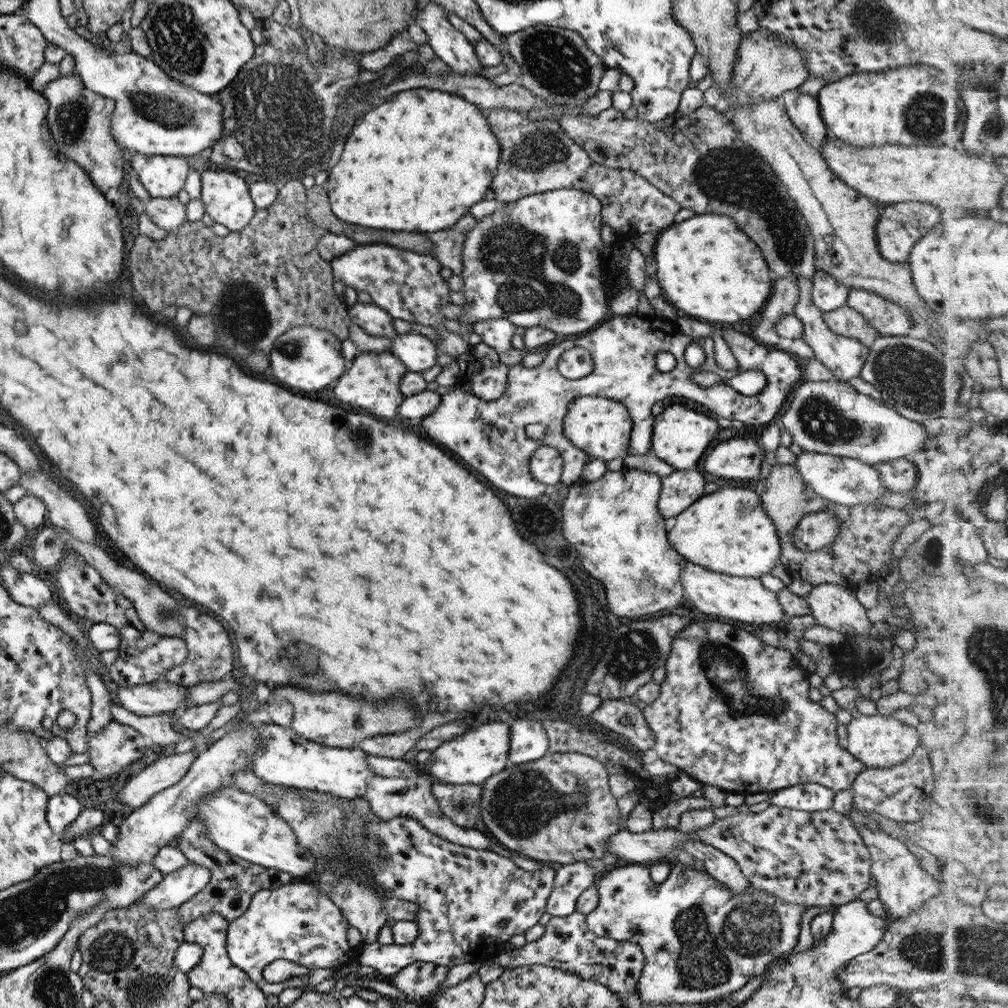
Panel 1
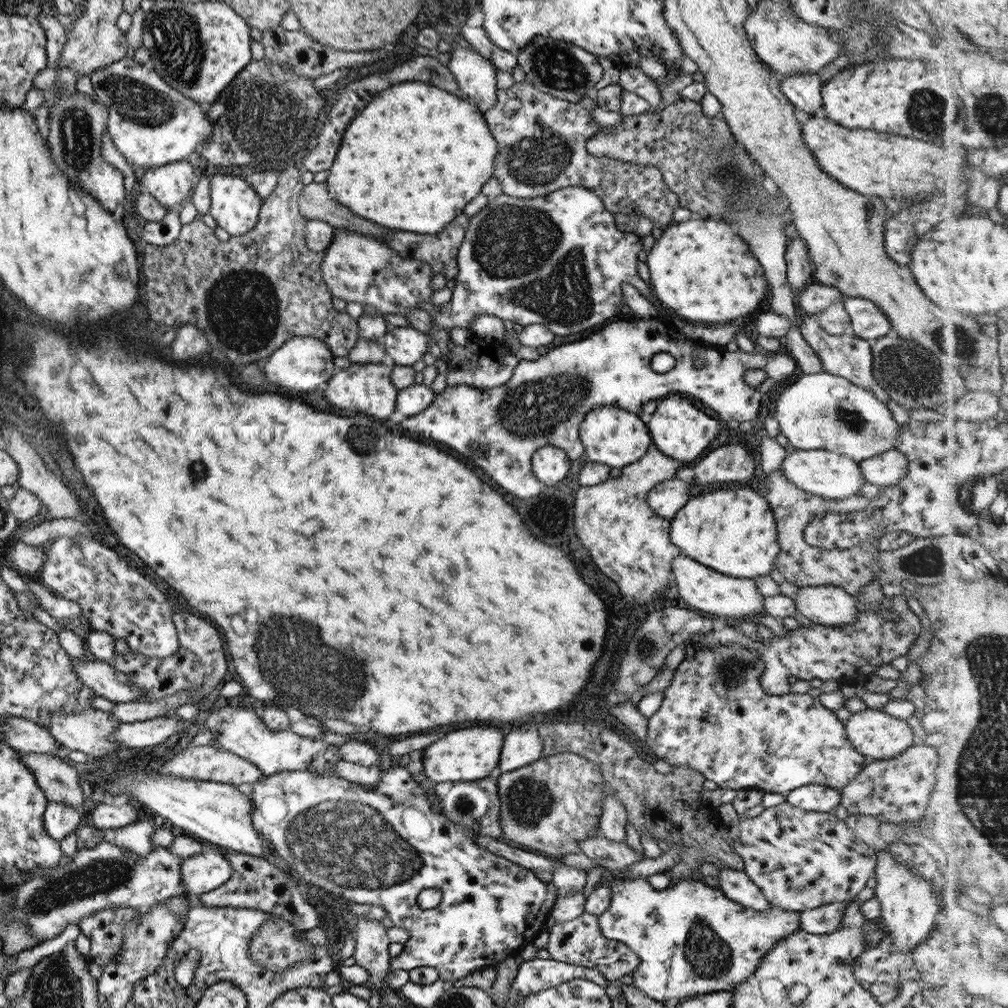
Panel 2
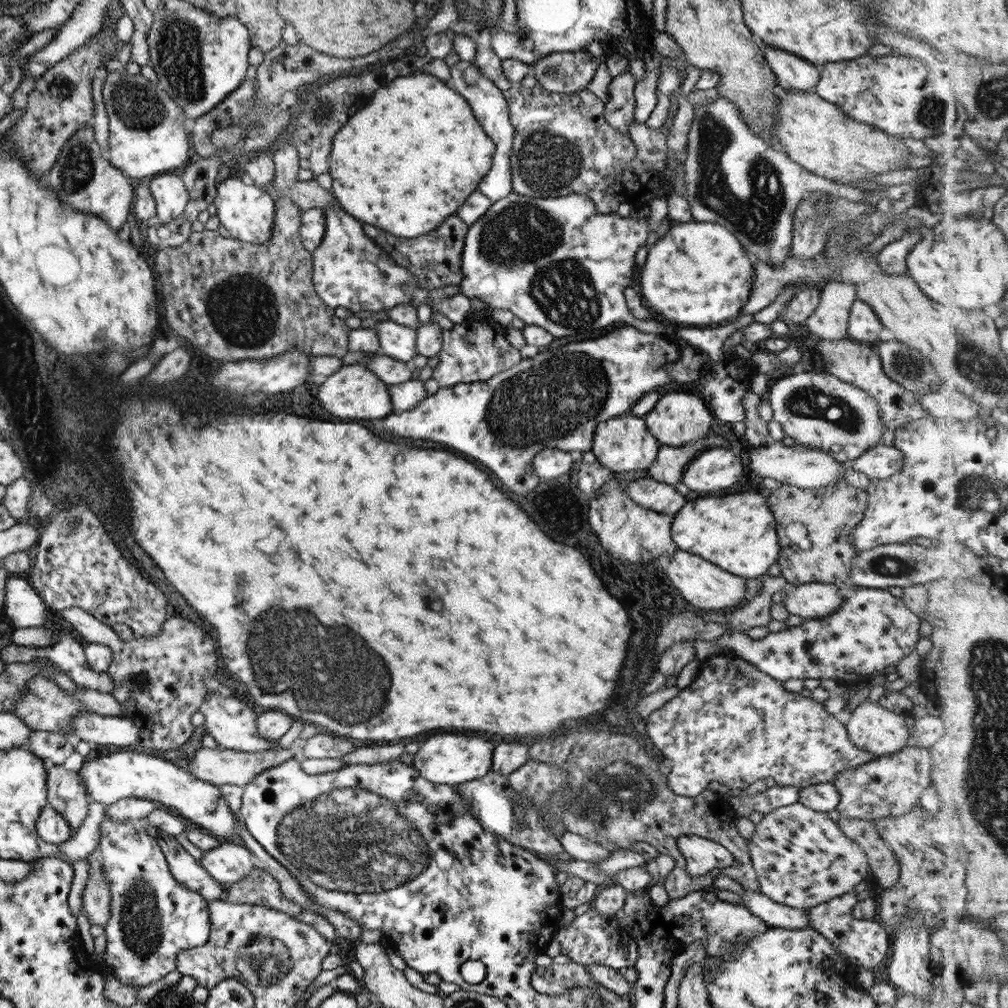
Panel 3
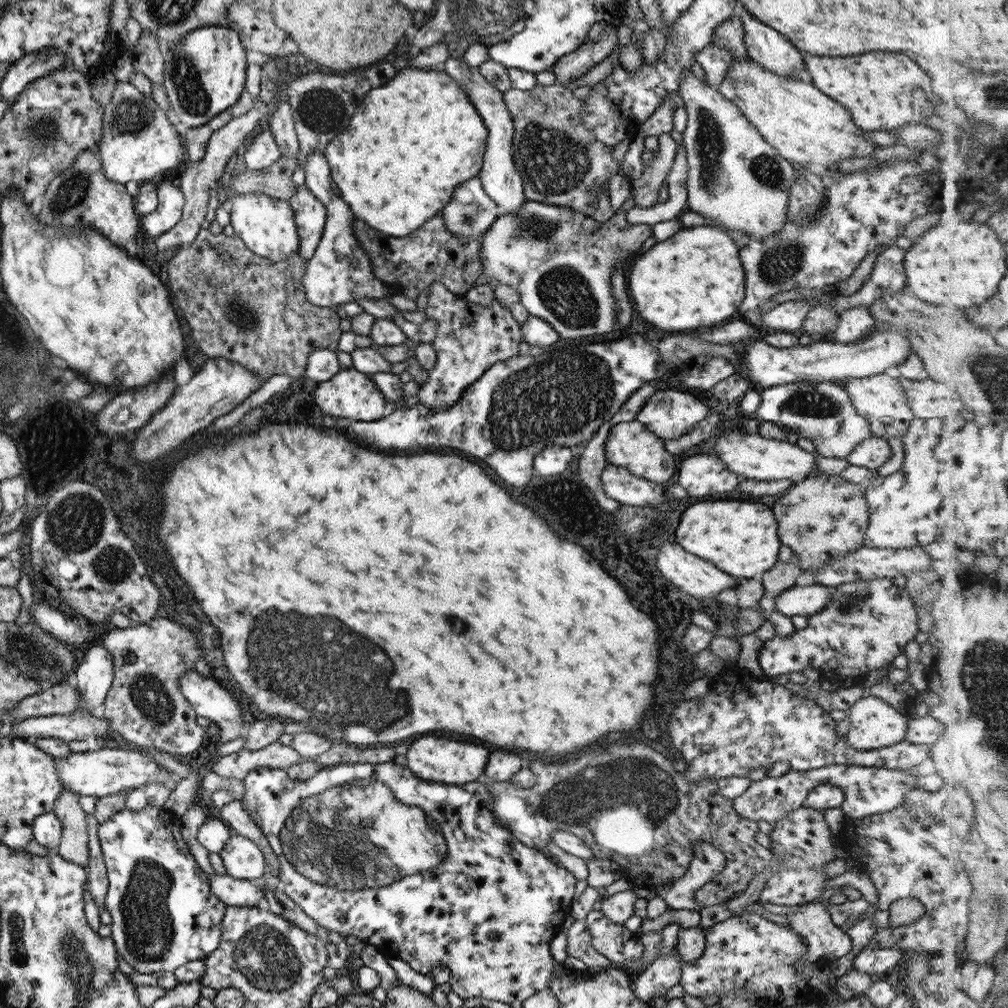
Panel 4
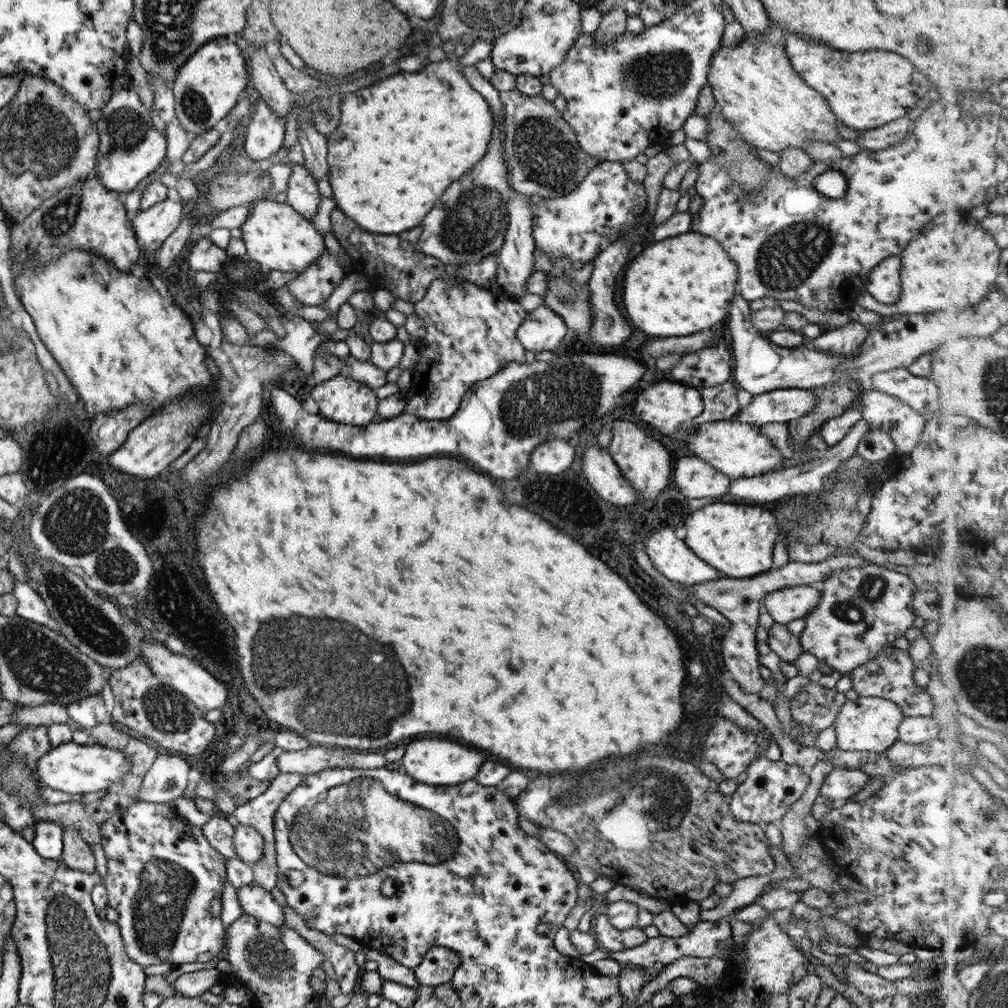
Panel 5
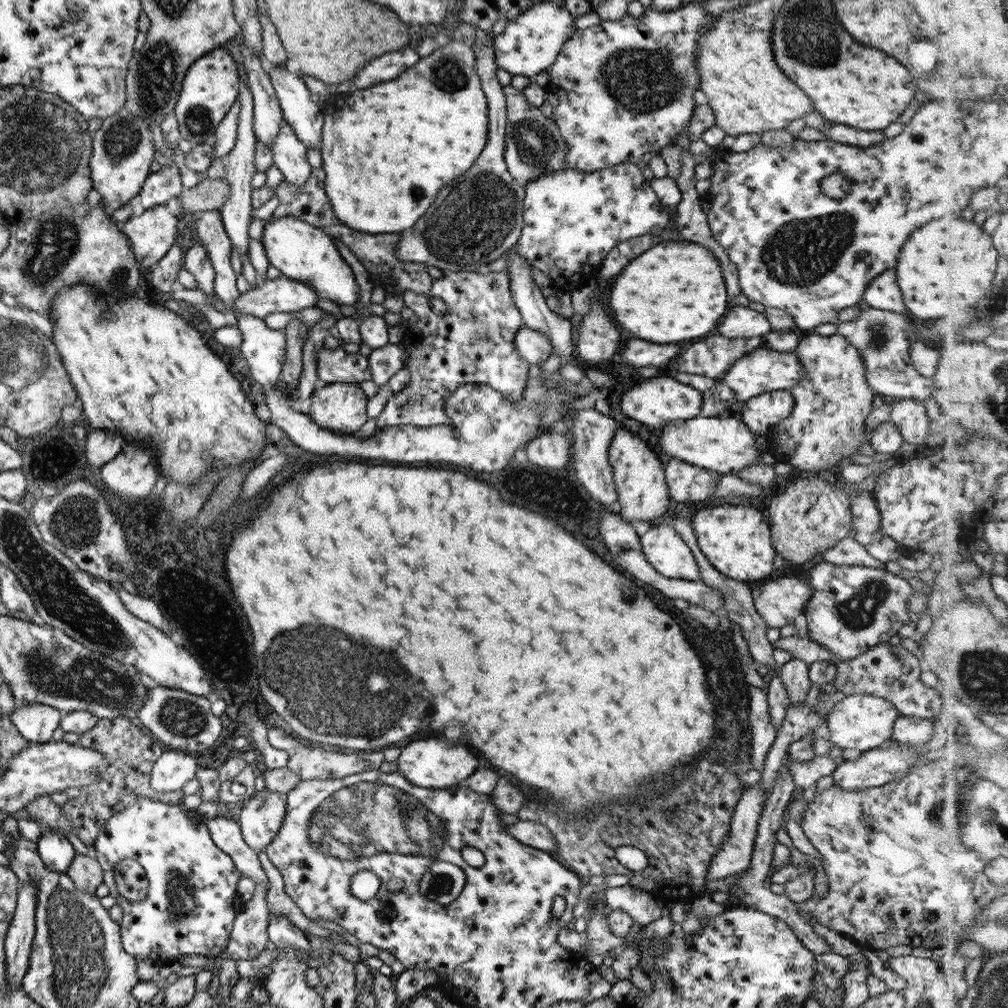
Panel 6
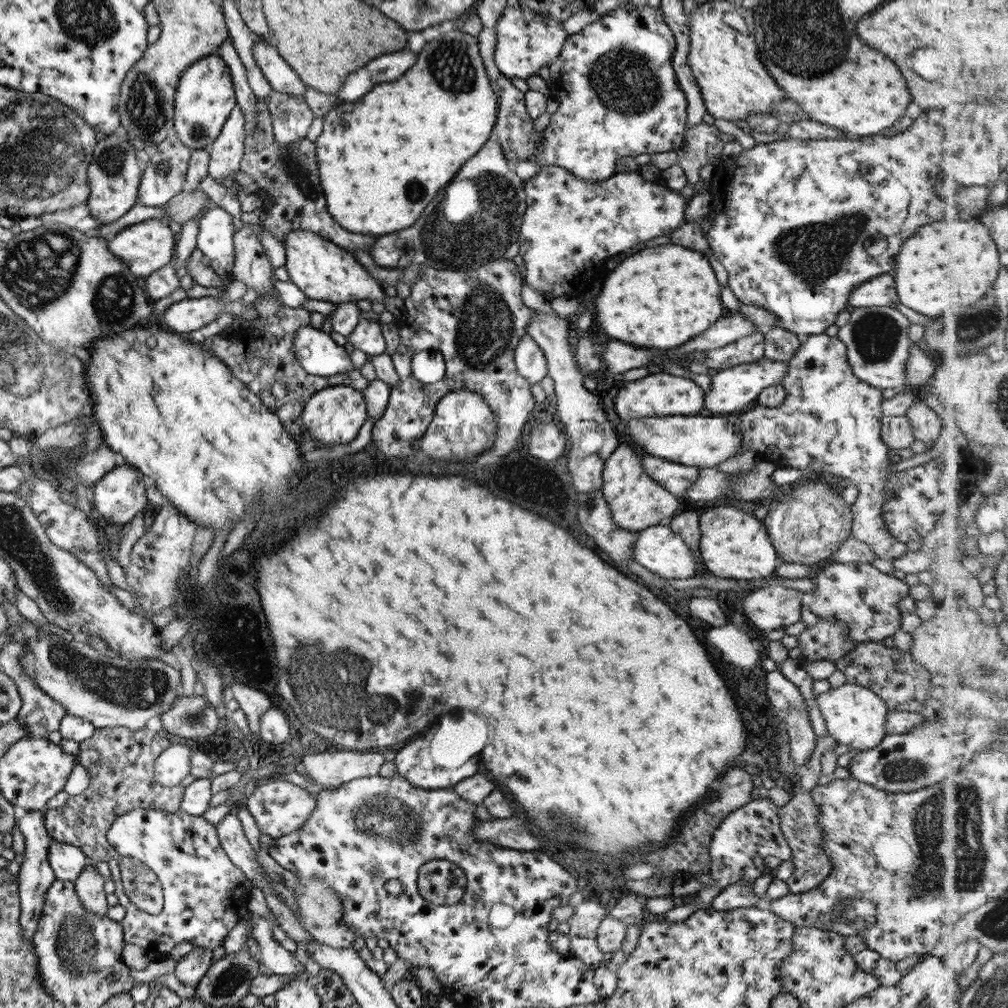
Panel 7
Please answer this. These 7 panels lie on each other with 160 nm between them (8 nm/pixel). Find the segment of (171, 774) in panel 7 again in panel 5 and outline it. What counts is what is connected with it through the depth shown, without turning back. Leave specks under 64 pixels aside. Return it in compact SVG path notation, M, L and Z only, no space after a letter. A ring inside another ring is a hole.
M160 751L143 775L135 800L167 803L182 796L187 784L189 765L184 759Z

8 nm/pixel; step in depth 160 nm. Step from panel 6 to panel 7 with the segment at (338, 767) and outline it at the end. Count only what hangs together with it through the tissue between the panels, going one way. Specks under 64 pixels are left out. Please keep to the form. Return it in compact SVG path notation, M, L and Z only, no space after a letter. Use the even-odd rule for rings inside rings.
M339 751L301 756L299 771L305 778L324 786L336 787L364 776L377 775L384 762L383 752Z

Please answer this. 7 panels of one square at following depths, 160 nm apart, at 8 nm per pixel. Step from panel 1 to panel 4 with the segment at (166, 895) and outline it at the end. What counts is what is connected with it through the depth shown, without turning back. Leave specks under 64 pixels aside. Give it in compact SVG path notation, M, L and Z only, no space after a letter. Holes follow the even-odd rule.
M231 834L223 850L218 853L226 875L249 881L261 881L265 870L261 851L249 838Z

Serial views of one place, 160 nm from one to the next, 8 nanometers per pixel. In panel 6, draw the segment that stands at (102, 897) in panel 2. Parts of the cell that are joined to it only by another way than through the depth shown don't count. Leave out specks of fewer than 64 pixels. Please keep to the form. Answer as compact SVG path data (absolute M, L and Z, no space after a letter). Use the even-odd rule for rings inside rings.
M268 914L267 934L269 941L275 947L289 948L310 956L309 941L307 935L297 929L285 915Z

